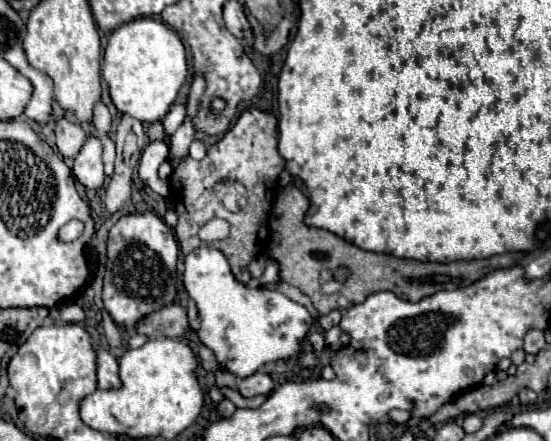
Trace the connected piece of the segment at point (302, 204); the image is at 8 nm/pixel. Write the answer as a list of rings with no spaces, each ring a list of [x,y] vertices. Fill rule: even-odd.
[[[294,185],[284,187],[284,191],[278,195],[274,209],[272,209],[272,243],[270,243],[270,253],[272,257],[280,263],[280,277],[282,281],[298,287],[304,295],[308,295],[318,309],[318,313],[330,313],[332,309],[338,309],[338,299],[346,297],[350,305],[362,303],[368,295],[378,293],[378,291],[394,291],[398,297],[408,299],[408,301],[420,301],[428,295],[434,295],[438,291],[454,291],[458,287],[468,287],[480,279],[484,279],[488,273],[496,269],[506,269],[514,267],[520,263],[526,253],[502,253],[490,259],[482,261],[454,261],[454,263],[422,263],[414,259],[398,259],[392,255],[380,255],[380,253],[370,253],[360,247],[354,247],[352,243],[344,241],[342,237],[324,231],[324,229],[314,229],[304,223],[304,215],[310,207],[308,197],[304,199],[302,191],[296,189]],[[338,267],[348,267],[350,277],[342,285],[342,289],[334,295],[324,295],[320,291],[320,273],[322,271],[336,271]]]

